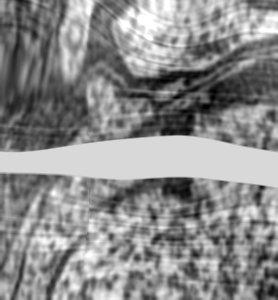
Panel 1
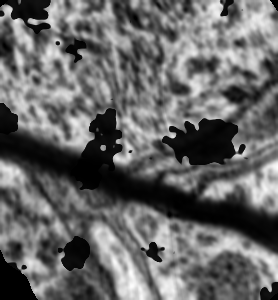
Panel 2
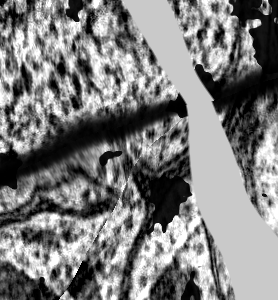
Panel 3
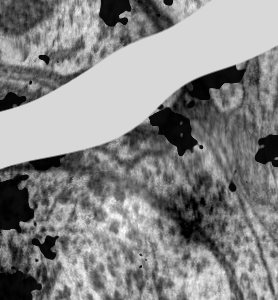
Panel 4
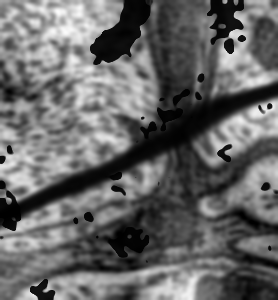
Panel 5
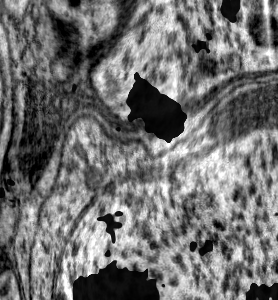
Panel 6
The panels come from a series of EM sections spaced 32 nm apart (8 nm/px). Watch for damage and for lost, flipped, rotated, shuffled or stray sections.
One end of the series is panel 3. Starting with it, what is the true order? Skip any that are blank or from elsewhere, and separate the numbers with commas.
3, 2, 4, 1, 5, 6

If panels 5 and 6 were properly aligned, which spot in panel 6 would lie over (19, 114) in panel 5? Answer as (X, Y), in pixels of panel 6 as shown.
(209, 272)

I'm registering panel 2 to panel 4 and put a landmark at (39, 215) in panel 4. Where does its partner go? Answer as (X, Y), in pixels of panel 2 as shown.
(168, 93)

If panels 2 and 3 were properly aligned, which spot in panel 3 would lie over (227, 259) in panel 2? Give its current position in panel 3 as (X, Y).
(161, 277)

